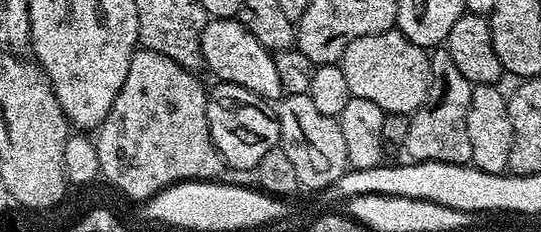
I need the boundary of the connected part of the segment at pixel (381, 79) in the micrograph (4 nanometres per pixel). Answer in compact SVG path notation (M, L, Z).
M384 30L371 36L359 36L347 44L340 60L340 68L343 76L347 76L347 88L350 95L363 100L371 100L379 104L386 114L412 114L423 104L429 87L429 54L426 47L417 46L407 36L403 36L400 30Z

